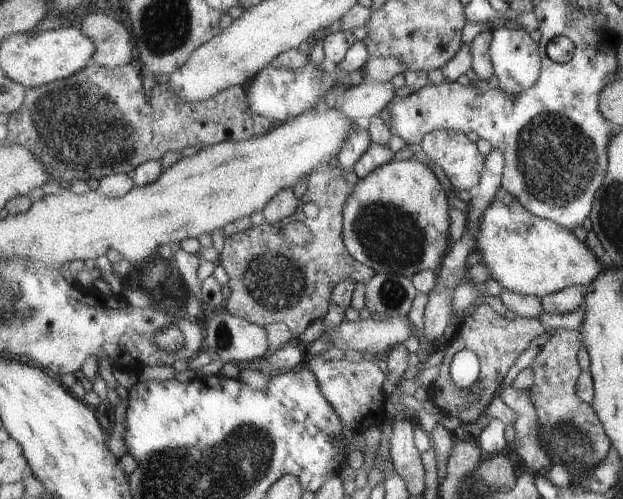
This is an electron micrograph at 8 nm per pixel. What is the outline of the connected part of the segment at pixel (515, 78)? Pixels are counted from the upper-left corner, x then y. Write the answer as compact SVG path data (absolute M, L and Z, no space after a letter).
M497 29L491 46L499 89L517 95L537 82L539 58L537 46L525 30Z

